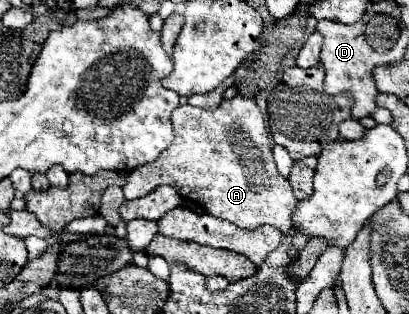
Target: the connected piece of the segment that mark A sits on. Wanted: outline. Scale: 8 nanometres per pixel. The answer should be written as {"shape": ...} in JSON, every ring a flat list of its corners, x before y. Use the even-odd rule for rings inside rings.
{"shape":[[222,99,214,111,180,105,172,113,174,141,152,163,128,173,126,199,140,199,160,185,170,185,182,199,202,205,210,215,244,229,274,225,284,235,292,231,292,211,298,203,292,185,284,179,272,157,272,133,268,119,254,99]]}

